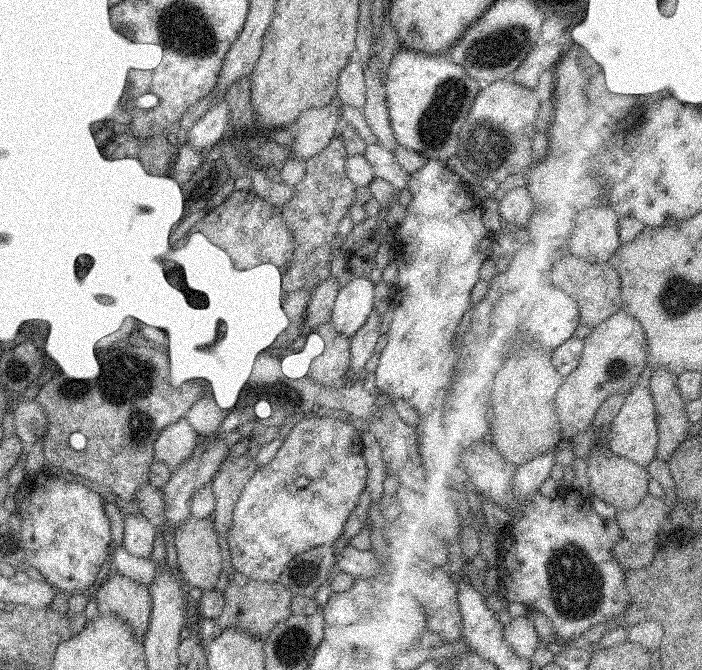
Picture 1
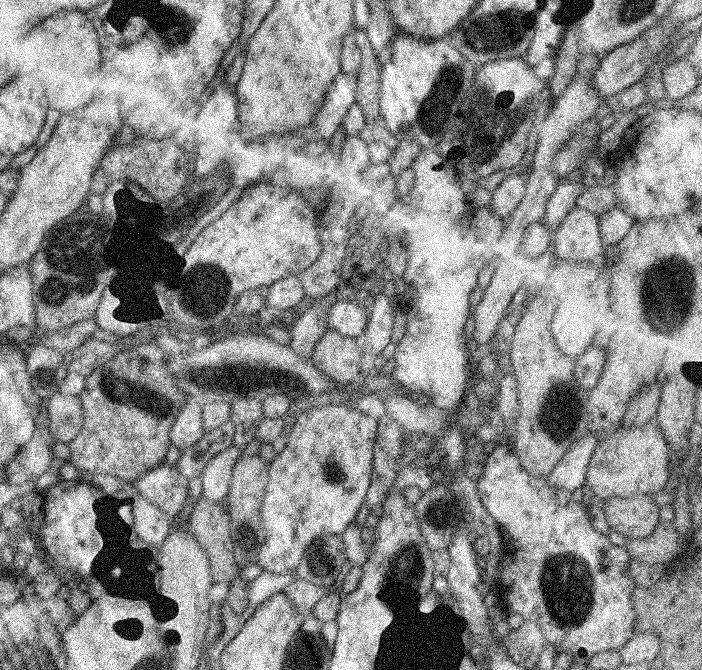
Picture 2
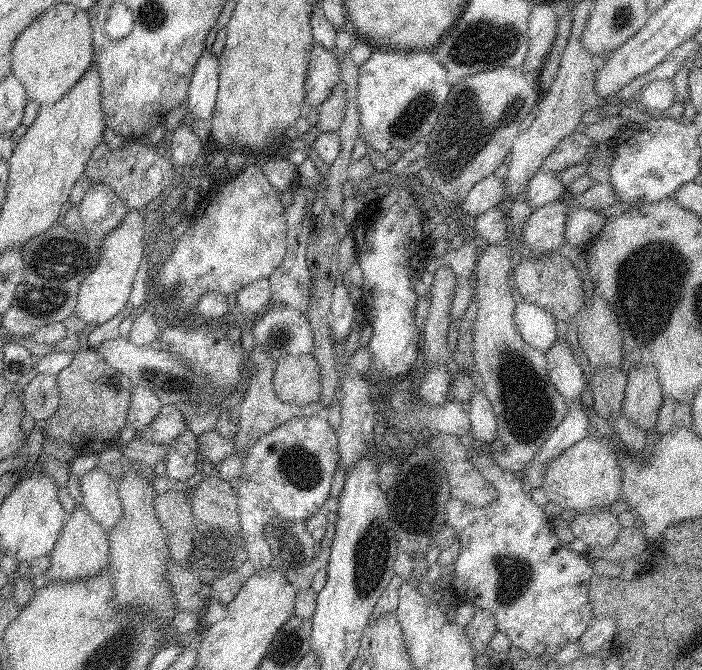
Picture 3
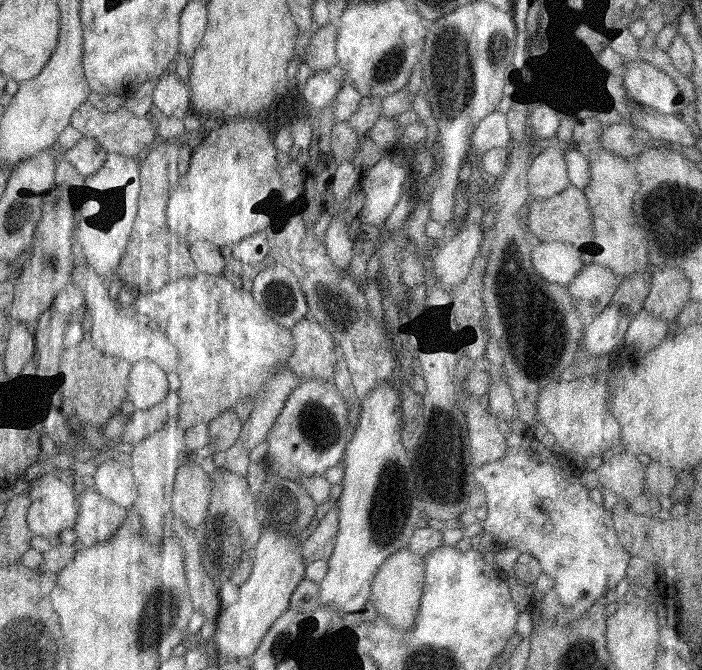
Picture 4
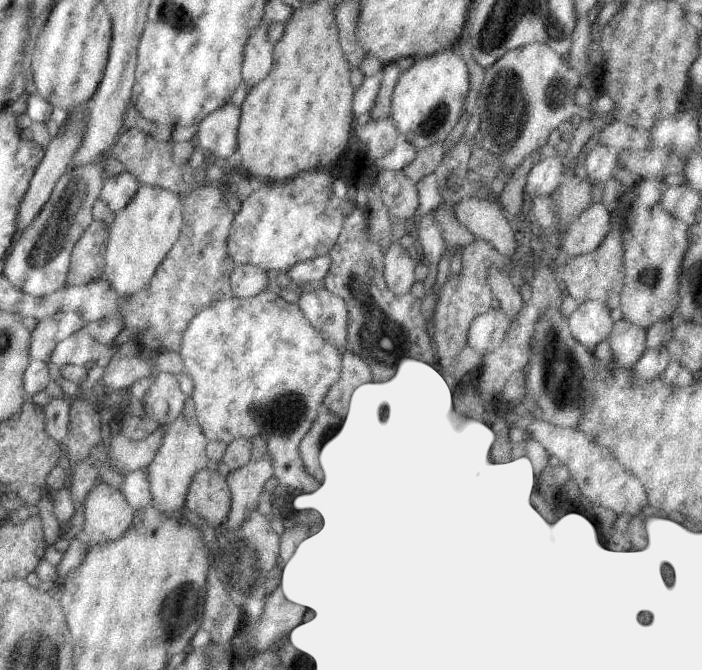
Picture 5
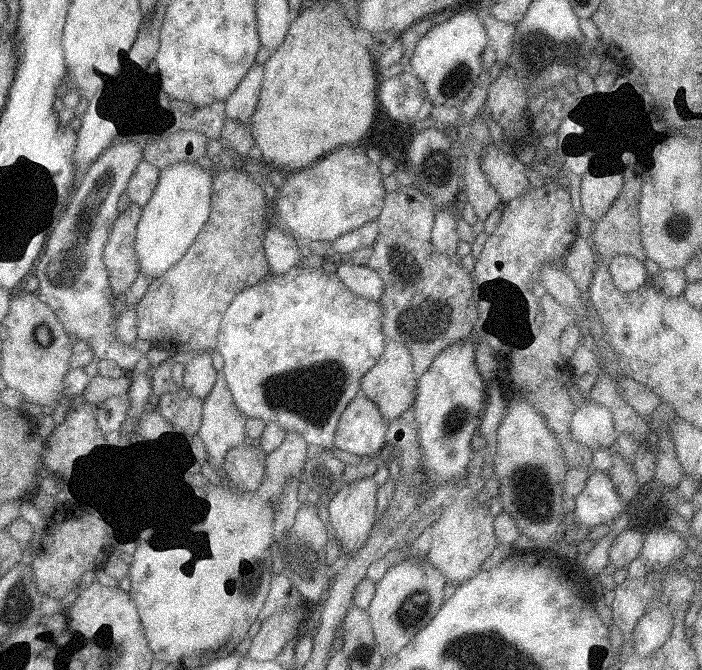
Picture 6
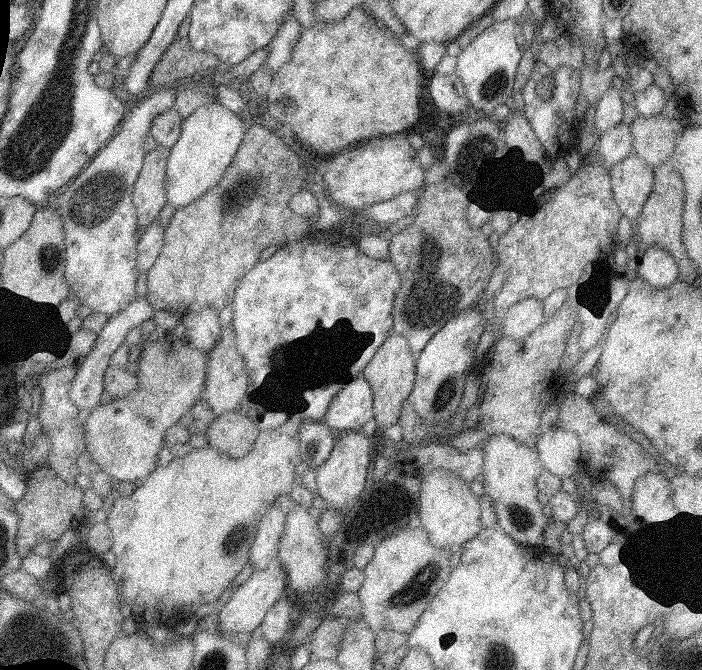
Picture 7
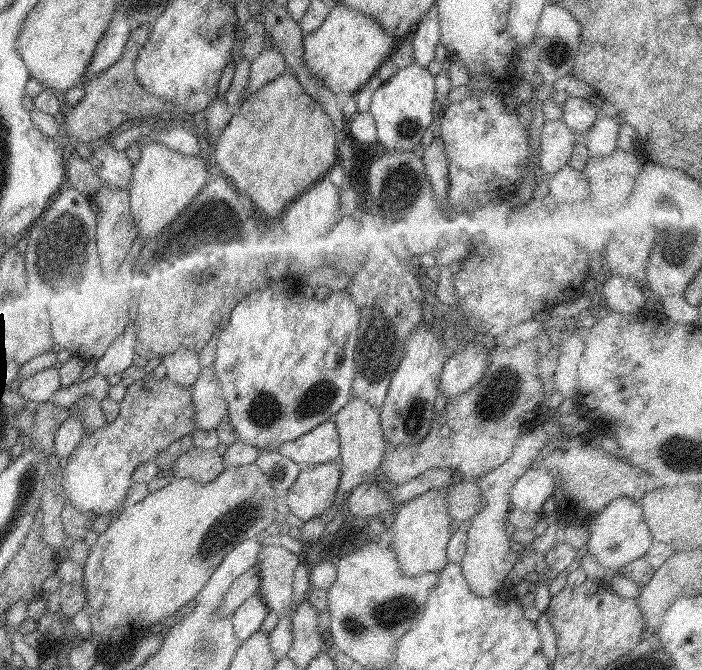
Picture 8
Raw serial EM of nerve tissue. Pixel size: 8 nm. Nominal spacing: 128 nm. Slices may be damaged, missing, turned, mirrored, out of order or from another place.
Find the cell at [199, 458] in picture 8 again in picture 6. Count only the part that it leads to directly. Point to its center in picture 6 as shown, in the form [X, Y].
[245, 466]

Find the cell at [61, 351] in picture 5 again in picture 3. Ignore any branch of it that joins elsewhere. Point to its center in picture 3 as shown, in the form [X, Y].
[42, 394]

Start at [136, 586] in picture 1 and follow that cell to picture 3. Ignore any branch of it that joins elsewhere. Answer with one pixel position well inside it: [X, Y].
[81, 551]

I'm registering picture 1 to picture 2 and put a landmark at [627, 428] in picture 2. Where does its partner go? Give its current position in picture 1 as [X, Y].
[615, 404]

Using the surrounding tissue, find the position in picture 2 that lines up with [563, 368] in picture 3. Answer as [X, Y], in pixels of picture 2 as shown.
[605, 363]

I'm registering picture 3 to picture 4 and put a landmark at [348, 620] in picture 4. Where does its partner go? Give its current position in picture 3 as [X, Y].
[341, 644]

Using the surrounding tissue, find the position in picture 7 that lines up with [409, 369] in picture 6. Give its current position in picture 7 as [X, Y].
[408, 354]

